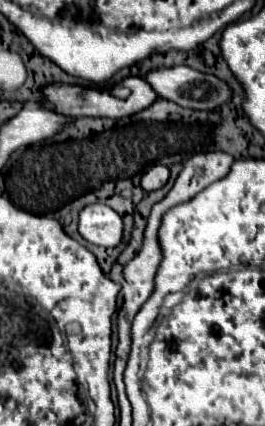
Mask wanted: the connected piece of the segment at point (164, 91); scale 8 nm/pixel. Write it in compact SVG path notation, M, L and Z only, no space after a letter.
M185 65L167 67L167 69L153 69L143 79L159 93L159 99L173 101L185 109L215 109L231 99L231 91L221 79L207 75L207 73L199 73L199 71L189 69Z

